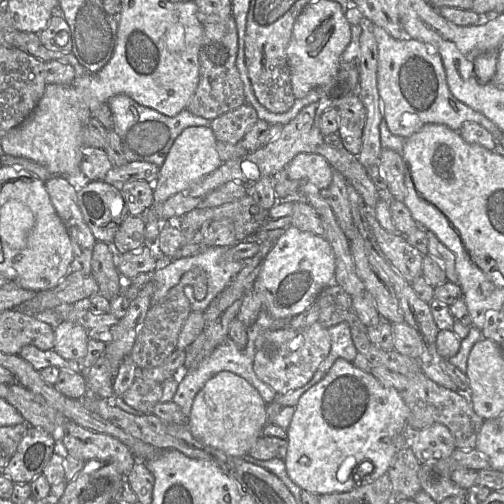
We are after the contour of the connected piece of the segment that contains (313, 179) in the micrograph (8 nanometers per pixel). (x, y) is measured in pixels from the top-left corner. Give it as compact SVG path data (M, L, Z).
M299 153L284 168L291 180L307 180L323 192L329 188L334 169L319 154Z

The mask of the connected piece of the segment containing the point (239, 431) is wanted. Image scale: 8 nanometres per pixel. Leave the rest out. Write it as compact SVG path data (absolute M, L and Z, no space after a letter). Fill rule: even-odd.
M221 371L210 378L195 396L188 427L202 444L230 456L243 457L249 454L262 435L266 405L259 392L244 378L230 371Z

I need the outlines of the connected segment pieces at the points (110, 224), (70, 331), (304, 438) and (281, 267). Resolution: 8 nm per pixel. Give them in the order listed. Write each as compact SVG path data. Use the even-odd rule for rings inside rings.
M102 180L78 181L77 204L97 241L112 243L129 215L122 192Z
M62 321L55 327L54 350L68 360L83 360L90 338L79 324Z
M338 358L328 373L310 387L295 406L282 454L288 476L302 490L316 495L348 492L358 485L371 483L387 474L396 453L409 444L411 427L408 418L409 408L396 389L385 387L371 372L362 371L353 363ZM364 461L371 462L374 470L363 480L355 482L355 468Z
M290 225L267 254L253 289L261 300L262 309L274 318L288 318L301 314L311 307L320 292L334 282L335 272L335 255L326 237Z

